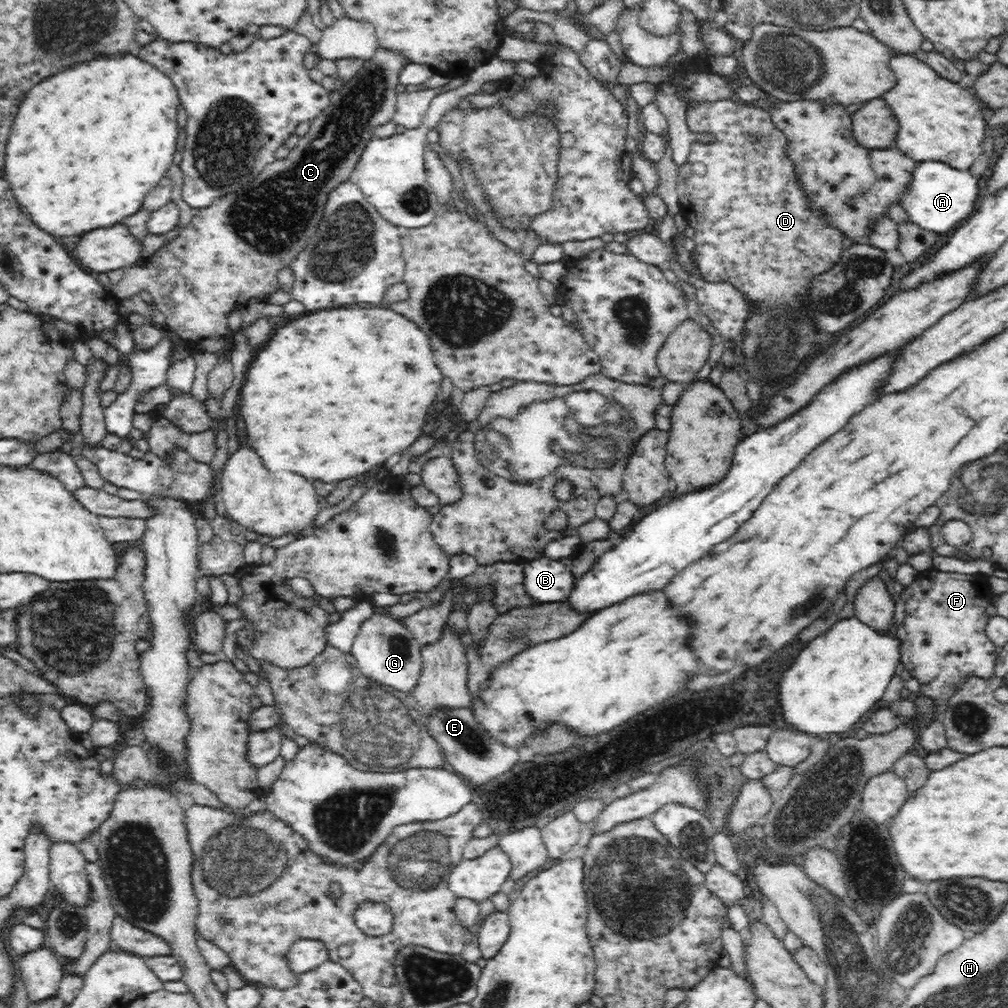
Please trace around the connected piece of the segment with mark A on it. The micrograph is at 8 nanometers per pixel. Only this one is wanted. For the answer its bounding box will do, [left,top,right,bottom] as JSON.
[898,161,978,232]

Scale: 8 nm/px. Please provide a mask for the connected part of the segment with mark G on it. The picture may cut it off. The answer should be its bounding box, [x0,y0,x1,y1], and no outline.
[349,612,422,693]

